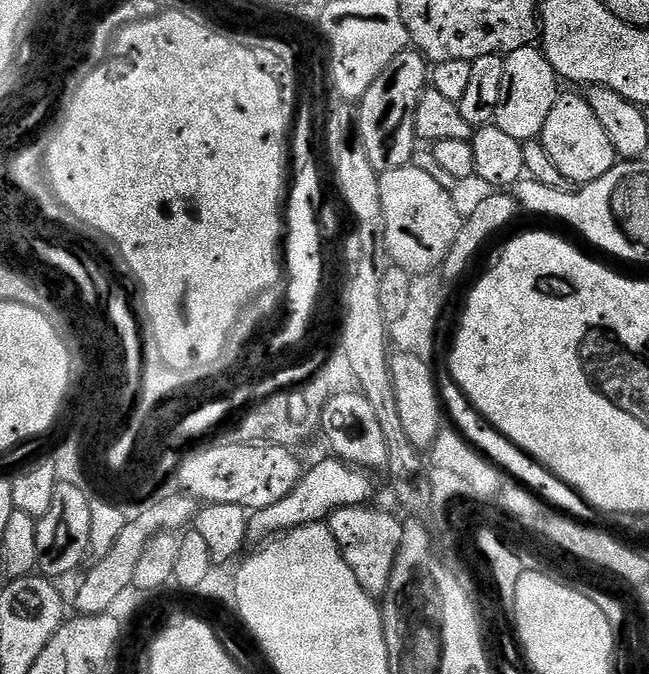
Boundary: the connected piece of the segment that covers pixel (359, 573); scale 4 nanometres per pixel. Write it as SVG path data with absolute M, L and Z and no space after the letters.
M372 507L343 508L332 513L326 523L338 546L344 549L346 562L350 570L354 570L354 578L358 578L362 590L366 590L373 598L380 598L388 590L390 574L394 570L394 562L402 542L404 524L396 521L390 513Z

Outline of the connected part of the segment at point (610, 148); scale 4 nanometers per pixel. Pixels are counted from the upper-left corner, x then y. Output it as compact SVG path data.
M561 94L554 102L554 110L550 110L550 118L546 118L546 126L540 131L539 140L544 143L546 154L566 178L570 178L577 186L583 186L602 178L618 162L618 155L606 130L602 130L602 122L598 122L594 110L590 110L587 99L583 95L568 96Z

